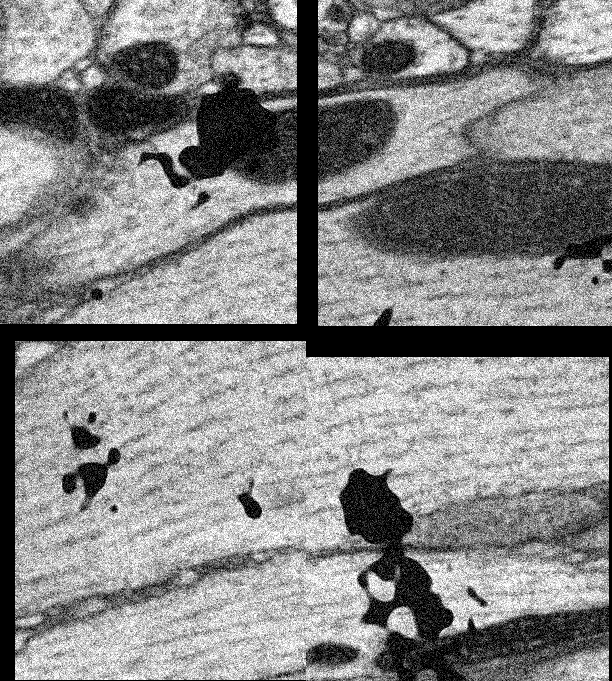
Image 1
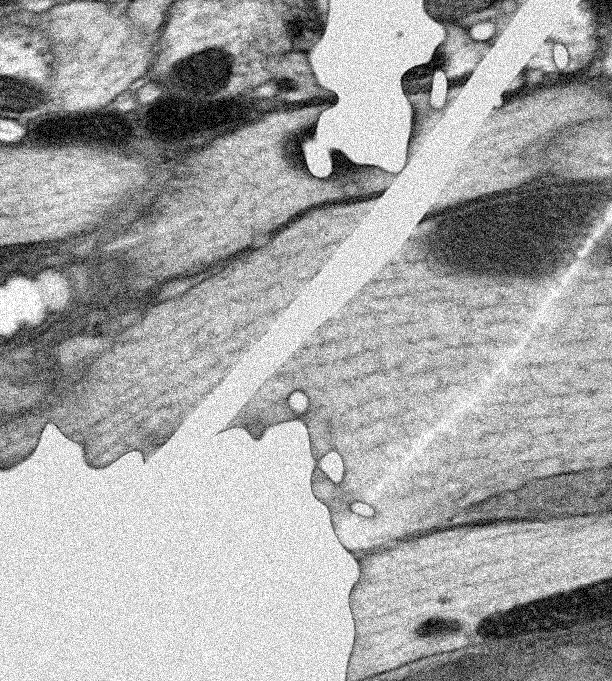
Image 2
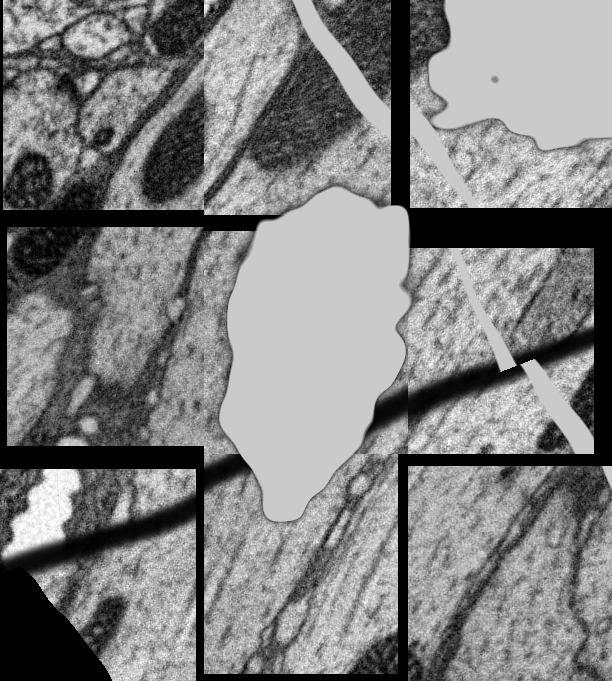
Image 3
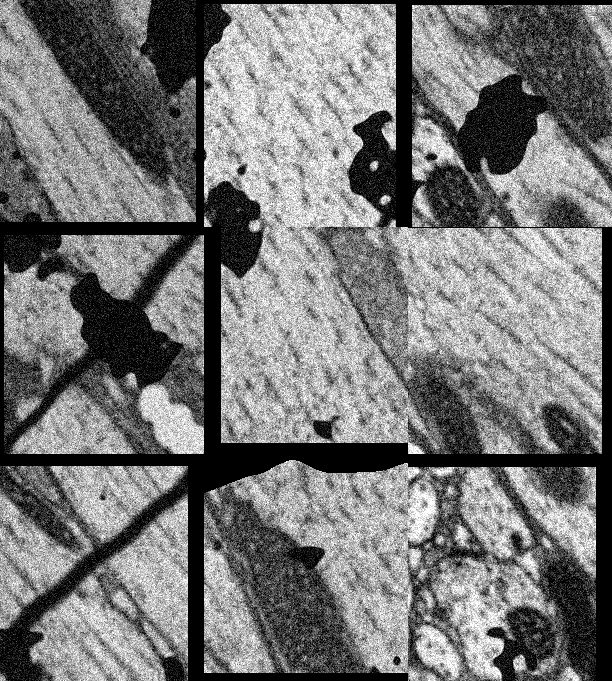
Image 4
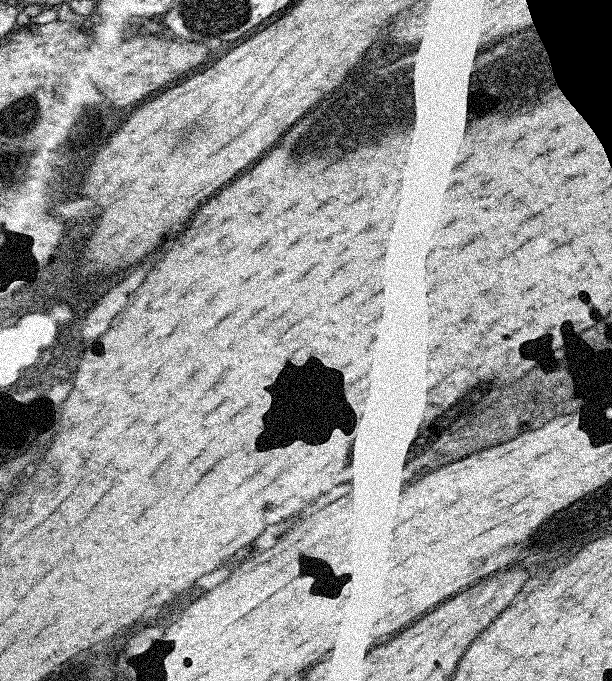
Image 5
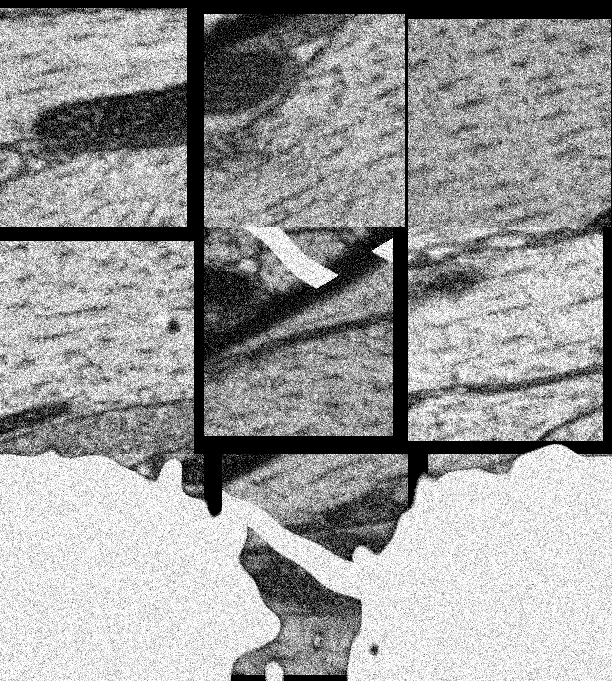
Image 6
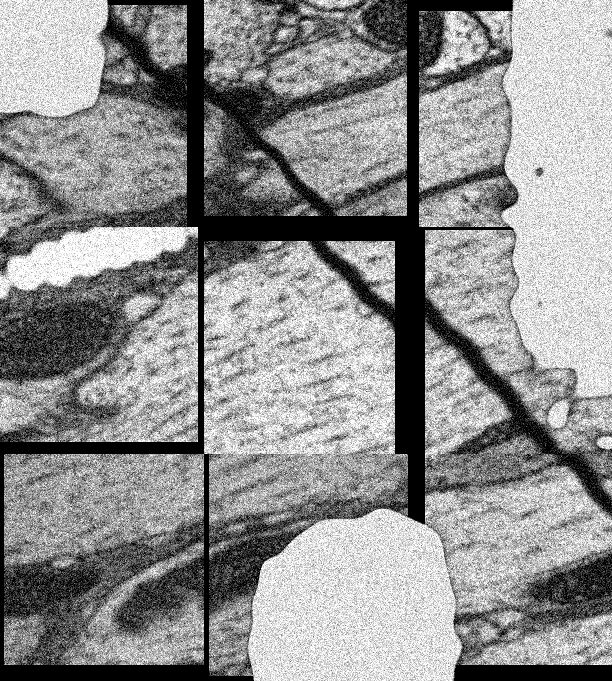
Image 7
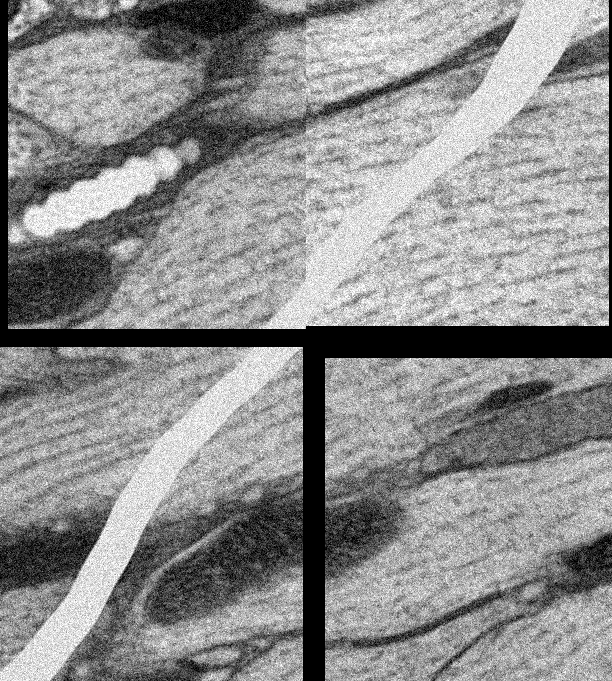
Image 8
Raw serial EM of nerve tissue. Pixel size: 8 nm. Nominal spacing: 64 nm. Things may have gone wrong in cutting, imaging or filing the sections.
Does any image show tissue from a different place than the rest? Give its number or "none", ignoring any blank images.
none

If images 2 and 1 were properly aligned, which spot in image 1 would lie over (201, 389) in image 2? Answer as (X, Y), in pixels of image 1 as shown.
(162, 397)

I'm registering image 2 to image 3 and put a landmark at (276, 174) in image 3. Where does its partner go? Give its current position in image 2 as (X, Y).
(449, 255)

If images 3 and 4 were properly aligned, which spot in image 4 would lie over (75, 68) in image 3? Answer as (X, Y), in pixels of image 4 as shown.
(447, 543)

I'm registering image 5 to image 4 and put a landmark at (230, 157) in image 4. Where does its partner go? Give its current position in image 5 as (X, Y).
(272, 215)

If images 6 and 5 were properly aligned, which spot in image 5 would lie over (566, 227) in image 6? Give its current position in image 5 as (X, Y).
(420, 467)

